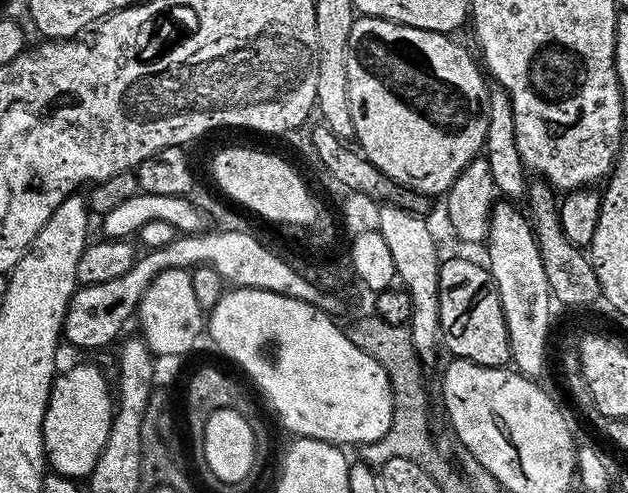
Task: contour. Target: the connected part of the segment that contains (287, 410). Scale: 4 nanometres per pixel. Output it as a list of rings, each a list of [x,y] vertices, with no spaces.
[[[231,288],[221,296],[221,300],[217,300],[215,307],[206,315],[205,330],[208,335],[211,333],[216,348],[225,357],[232,358],[259,385],[260,392],[267,397],[268,404],[275,409],[275,414],[283,421],[284,428],[292,430],[292,435],[301,438],[316,438],[322,442],[333,442],[340,448],[359,446],[362,442],[374,444],[377,440],[381,440],[381,436],[385,436],[385,432],[389,432],[389,424],[393,420],[393,392],[389,384],[389,376],[385,372],[385,368],[381,368],[381,364],[377,364],[377,360],[373,360],[373,356],[361,352],[361,348],[357,348],[357,344],[353,344],[353,340],[347,338],[344,327],[342,325],[339,327],[334,322],[335,320],[332,315],[324,314],[319,307],[312,306],[310,302],[293,300],[268,290]]]

